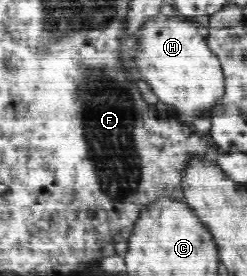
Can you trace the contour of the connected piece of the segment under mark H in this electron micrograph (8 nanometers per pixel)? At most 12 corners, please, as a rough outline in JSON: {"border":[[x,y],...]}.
{"border":[[159,16],[139,66],[177,120],[209,117],[224,99],[221,60],[199,24]]}

